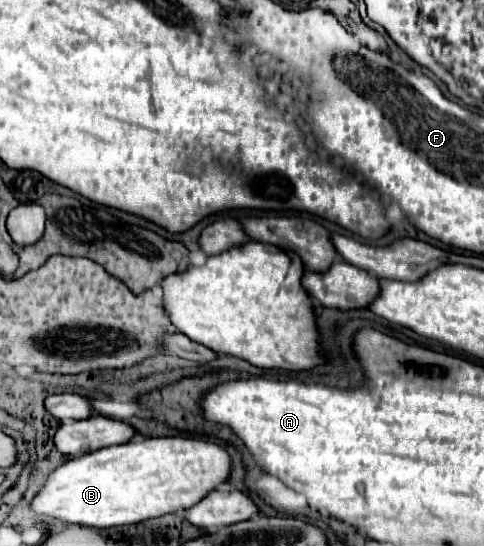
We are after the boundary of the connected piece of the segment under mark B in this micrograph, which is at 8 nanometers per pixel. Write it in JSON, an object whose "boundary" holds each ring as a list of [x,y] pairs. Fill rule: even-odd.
{"boundary":[[[143,438],[67,458],[49,472],[29,510],[69,524],[113,528],[179,512],[201,500],[229,478],[229,454],[211,442],[195,438]]]}

